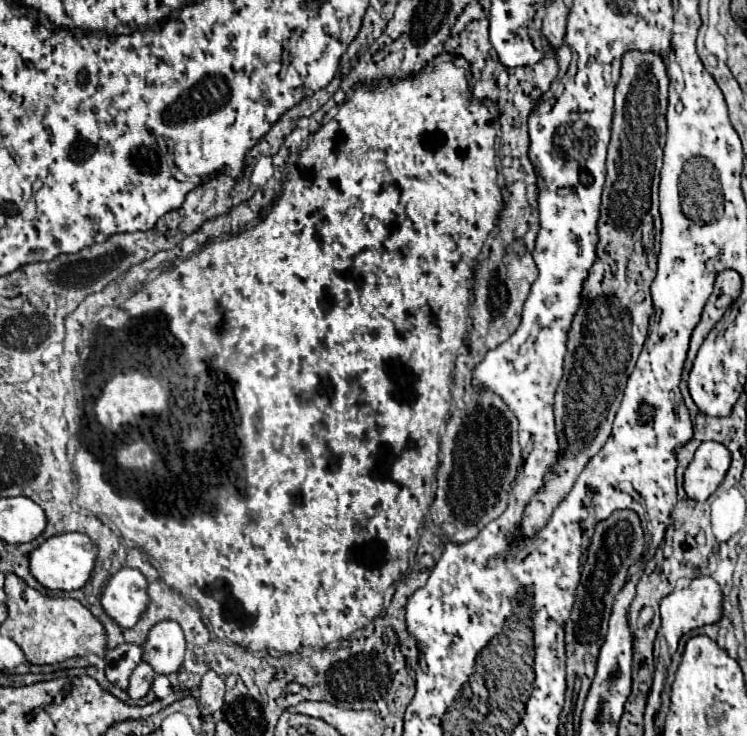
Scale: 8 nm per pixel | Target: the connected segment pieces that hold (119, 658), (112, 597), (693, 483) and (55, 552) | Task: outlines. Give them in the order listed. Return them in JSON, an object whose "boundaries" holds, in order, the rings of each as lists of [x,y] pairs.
{"boundaries":[[[[119,644],[105,652],[105,674],[119,688],[127,688],[129,676],[135,666],[141,662],[141,646],[137,644]]],[[[121,568],[107,582],[107,588],[101,594],[101,604],[121,628],[133,628],[149,606],[145,576]]],[[[703,442],[685,470],[685,492],[697,502],[705,502],[721,484],[731,464],[731,452],[721,442]]],[[[59,534],[43,542],[37,550],[31,552],[29,564],[31,574],[49,590],[79,590],[83,588],[97,560],[97,546],[91,542],[87,534]]]]}

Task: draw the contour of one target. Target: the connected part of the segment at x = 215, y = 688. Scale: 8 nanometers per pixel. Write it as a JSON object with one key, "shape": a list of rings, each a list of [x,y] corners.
{"shape":[[[209,670],[201,684],[199,684],[199,710],[203,716],[215,714],[217,710],[223,708],[223,698],[225,698],[225,682],[213,672]]]}

